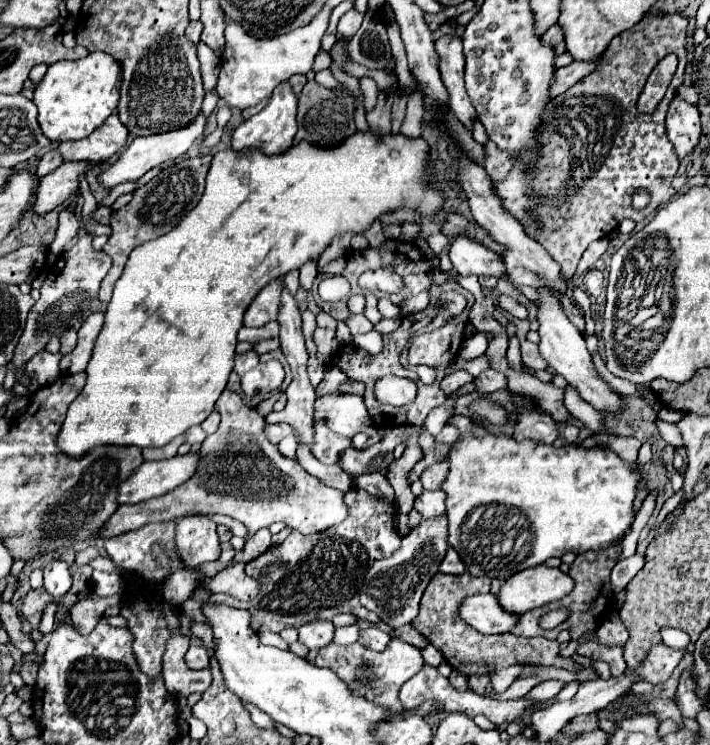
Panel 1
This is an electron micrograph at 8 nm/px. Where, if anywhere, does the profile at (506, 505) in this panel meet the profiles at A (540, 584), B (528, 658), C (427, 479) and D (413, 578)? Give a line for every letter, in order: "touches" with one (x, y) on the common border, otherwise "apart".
A: touches (523, 570)
B: touches (478, 576)
C: touches (447, 473)
D: touches (447, 528)

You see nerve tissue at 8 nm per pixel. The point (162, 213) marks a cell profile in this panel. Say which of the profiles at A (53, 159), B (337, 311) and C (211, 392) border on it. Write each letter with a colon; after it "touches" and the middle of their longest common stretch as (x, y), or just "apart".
A: apart
B: apart
C: touches (165, 232)

